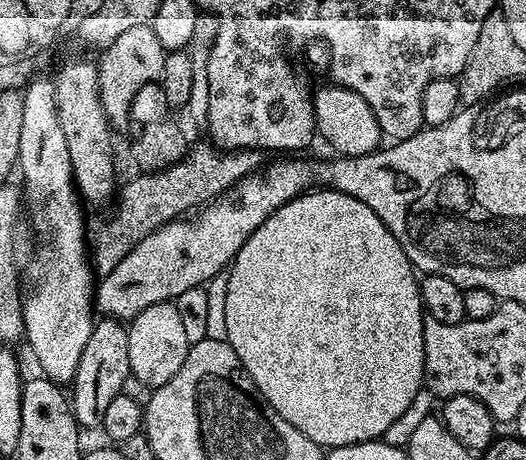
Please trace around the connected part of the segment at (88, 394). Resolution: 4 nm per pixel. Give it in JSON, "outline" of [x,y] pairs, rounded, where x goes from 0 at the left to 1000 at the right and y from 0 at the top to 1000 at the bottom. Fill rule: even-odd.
{"outline":[[[226,696],[183,698],[169,730],[169,748],[162,748],[154,791],[146,791],[143,822],[131,835],[135,891],[143,898],[143,915],[152,928],[194,928],[200,885],[215,872],[215,861],[234,854],[238,826],[247,820],[241,709]]]}

